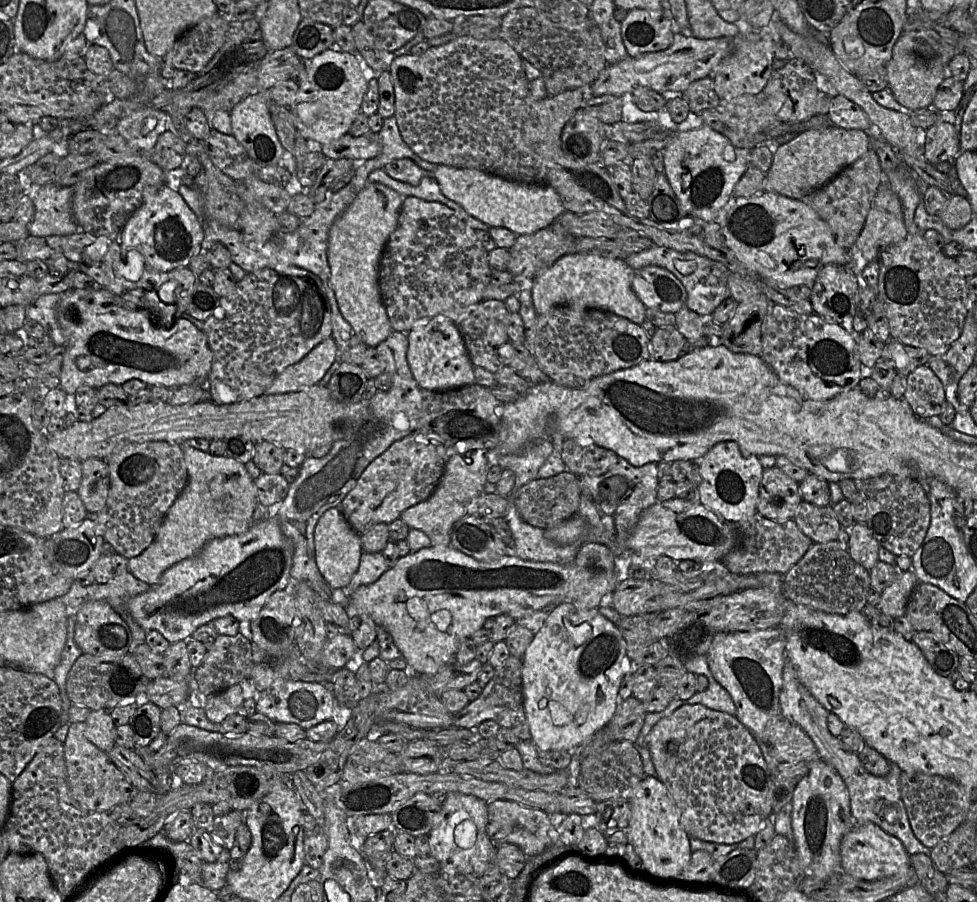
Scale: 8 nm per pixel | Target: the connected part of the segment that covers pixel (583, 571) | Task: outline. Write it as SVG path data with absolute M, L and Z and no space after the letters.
M431 546L422 548L415 553L409 553L405 557L400 557L396 565L385 571L381 577L372 584L362 585L358 587L349 597L349 604L346 610L350 618L355 615L366 615L370 617L378 627L386 629L393 638L397 648L401 651L402 657L407 662L410 670L421 676L432 676L436 674L448 662L452 661L457 652L461 642L470 638L471 635L483 627L483 623L489 617L496 617L501 614L510 615L514 619L523 618L541 611L550 605L557 605L564 602L571 602L582 608L598 608L604 606L611 606L611 595L619 582L617 572L615 569L607 571L597 571L587 568L578 567L575 563L569 565L561 565L553 562L536 562L530 560L523 560L514 555L506 555L499 560L491 562L478 561L475 558L468 556L459 550L449 546Z

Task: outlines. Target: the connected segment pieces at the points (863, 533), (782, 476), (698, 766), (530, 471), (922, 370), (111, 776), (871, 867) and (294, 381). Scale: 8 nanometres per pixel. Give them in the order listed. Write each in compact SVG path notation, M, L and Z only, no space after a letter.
M854 523L851 526L848 553L851 558L870 571L879 561L879 543L866 523Z
M774 466L763 470L757 512L771 520L793 519L802 502L799 483Z
M701 704L682 705L655 724L648 736L648 748L657 777L671 793L689 837L734 844L755 836L765 819L772 817L772 774L758 740L735 716Z
M540 440L528 445L520 453L502 455L486 453L486 459L491 465L499 465L502 469L510 469L515 474L513 491L518 490L531 480L537 479L537 473L548 456L552 453L554 445L550 440Z
M927 366L917 367L907 377L903 399L920 419L939 417L946 404L945 387Z
M85 722L69 723L68 734L63 743L70 794L81 809L107 813L116 805L130 802L136 791L107 753L86 738L85 729Z
M871 822L855 825L845 834L840 845L840 857L840 872L859 880L901 876L912 869L910 855L902 842Z
M329 337L316 345L299 362L287 367L279 374L264 394L297 392L317 385L335 362L338 349Z

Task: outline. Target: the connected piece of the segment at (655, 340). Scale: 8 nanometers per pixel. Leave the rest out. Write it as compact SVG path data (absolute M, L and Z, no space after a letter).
M674 326L656 328L650 338L650 359L672 361L684 353L687 339Z

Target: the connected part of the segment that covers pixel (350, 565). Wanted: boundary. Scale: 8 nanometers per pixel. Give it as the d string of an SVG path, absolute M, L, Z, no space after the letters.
M340 507L328 509L319 519L314 532L316 564L331 587L348 586L357 571L362 555L361 535L349 525Z

